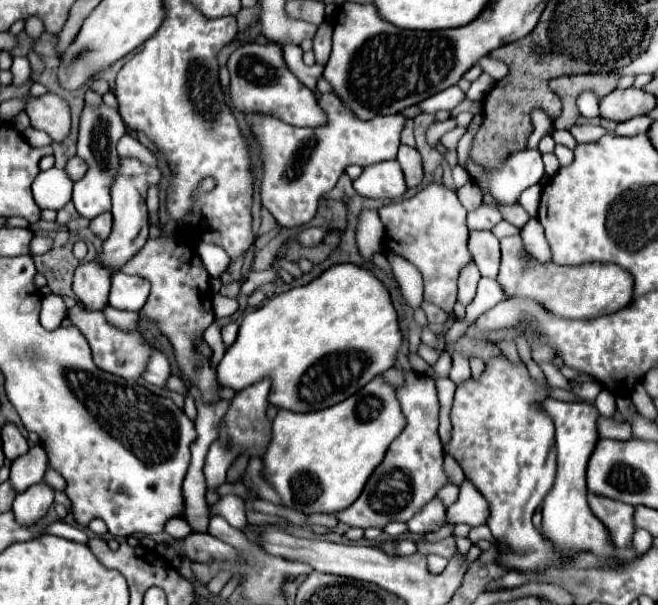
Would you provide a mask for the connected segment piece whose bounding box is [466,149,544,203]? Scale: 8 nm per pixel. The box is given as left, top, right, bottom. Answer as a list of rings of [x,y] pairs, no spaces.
[[[522,149],[508,155],[500,167],[480,165],[474,159],[466,161],[468,175],[478,181],[486,173],[488,193],[504,203],[518,201],[526,187],[532,187],[544,175],[544,165],[538,149]]]

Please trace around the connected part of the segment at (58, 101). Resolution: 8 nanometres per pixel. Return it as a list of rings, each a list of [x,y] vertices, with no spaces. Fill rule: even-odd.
[[[46,93],[42,97],[26,97],[24,111],[30,117],[30,125],[48,133],[54,141],[62,141],[70,131],[68,103],[54,93]]]

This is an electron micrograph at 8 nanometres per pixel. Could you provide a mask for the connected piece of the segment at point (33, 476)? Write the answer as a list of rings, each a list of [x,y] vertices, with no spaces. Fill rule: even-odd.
[[[34,445],[34,447],[30,447],[30,451],[26,455],[18,457],[12,463],[8,481],[12,483],[12,489],[16,493],[22,493],[24,489],[42,481],[46,467],[48,467],[48,457],[46,457],[42,445]]]

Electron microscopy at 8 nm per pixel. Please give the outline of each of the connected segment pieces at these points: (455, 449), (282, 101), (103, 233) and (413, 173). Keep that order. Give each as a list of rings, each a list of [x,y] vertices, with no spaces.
[[[494,357],[486,363],[486,369],[478,381],[468,379],[466,383],[458,385],[450,411],[452,439],[446,447],[446,453],[458,461],[466,477],[470,477],[476,489],[488,499],[488,527],[496,543],[496,565],[504,569],[536,569],[554,561],[550,543],[532,525],[532,513],[552,487],[556,473],[552,419],[534,407],[534,401],[542,401],[544,397],[546,393],[540,391],[540,387],[530,379],[524,365],[514,365],[506,357]]]
[[[244,45],[228,57],[226,69],[230,73],[232,109],[242,113],[264,113],[296,127],[318,127],[326,121],[324,111],[316,103],[316,95],[284,65],[280,45]]]
[[[102,213],[102,215],[98,215],[96,219],[90,221],[88,229],[90,229],[98,239],[104,241],[104,239],[110,235],[110,229],[112,229],[112,215],[110,215],[110,213]]]
[[[400,145],[400,149],[398,149],[398,163],[402,167],[406,185],[410,189],[418,187],[420,181],[422,181],[422,159],[420,159],[420,153],[414,147]]]

